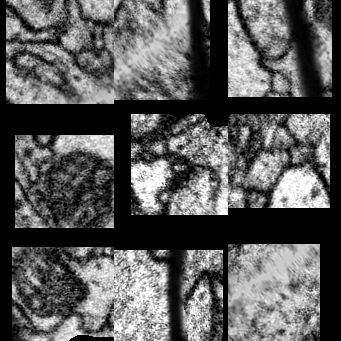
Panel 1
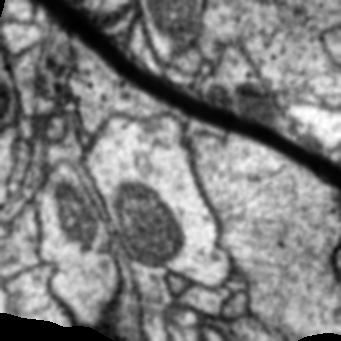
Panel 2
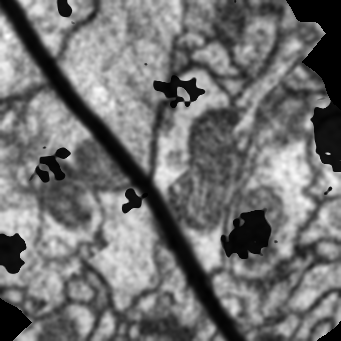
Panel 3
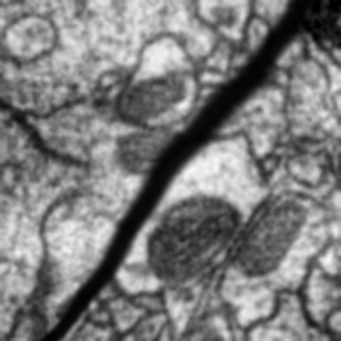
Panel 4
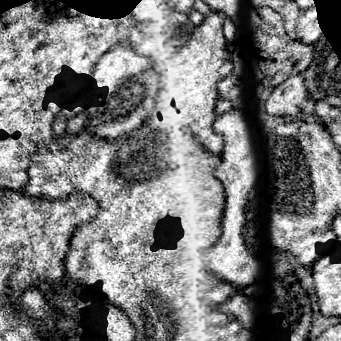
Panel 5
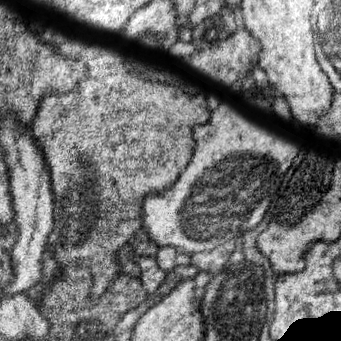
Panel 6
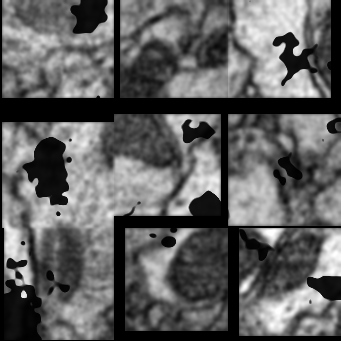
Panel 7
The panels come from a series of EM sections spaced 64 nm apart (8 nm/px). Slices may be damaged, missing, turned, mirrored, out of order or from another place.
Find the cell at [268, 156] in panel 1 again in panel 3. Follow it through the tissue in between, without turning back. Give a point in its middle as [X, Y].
[215, 55]

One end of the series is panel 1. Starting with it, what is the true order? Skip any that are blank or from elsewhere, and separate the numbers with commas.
1, 2, 3, 4, 5, 6, 7

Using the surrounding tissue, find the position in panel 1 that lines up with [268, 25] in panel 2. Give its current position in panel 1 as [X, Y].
[289, 310]

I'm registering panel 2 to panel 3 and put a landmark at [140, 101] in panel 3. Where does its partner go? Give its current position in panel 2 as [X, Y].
[237, 225]

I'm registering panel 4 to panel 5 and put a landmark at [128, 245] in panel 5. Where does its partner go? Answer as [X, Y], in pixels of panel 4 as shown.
[103, 216]

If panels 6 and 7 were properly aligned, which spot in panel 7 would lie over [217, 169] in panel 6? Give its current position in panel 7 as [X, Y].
[205, 234]

